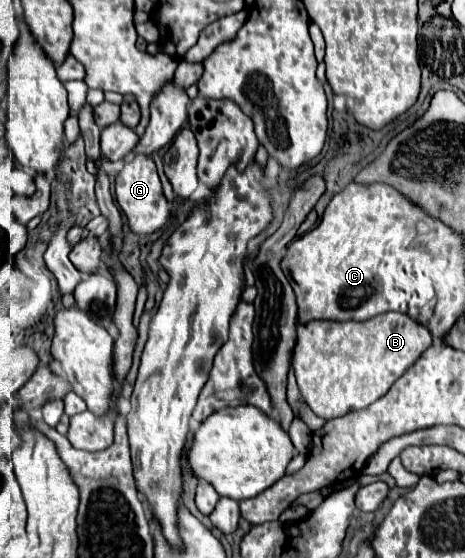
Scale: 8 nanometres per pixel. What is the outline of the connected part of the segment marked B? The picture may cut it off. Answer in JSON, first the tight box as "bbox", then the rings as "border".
{"bbox":[294,313,430,419],"border":[[[380,313],[378,317],[366,321],[328,321],[314,319],[298,325],[298,343],[294,349],[294,371],[300,393],[308,407],[324,419],[342,417],[348,411],[364,409],[378,401],[394,385],[398,377],[430,347],[430,331],[404,313]]]}

